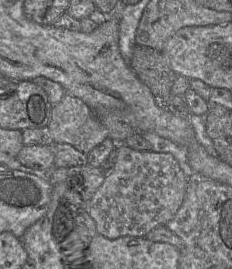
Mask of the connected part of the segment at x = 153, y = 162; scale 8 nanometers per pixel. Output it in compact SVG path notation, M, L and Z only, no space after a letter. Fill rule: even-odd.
M124 143L117 144L116 152L116 163L111 173L105 176L102 186L88 203L95 237L108 239L124 236L145 237L154 228L165 226L174 218L184 200L188 177L170 153L137 151Z

